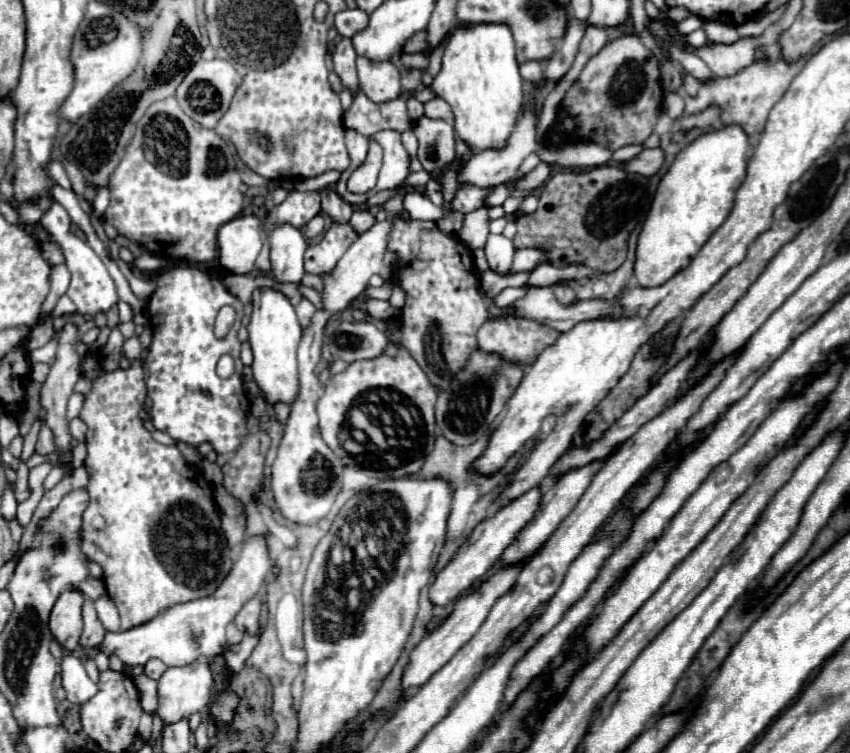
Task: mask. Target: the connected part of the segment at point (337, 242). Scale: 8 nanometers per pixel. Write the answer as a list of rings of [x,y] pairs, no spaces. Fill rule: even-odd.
[[[332,221],[324,237],[318,243],[308,245],[304,253],[304,271],[320,277],[324,273],[330,273],[356,239],[358,239],[358,233],[354,233],[350,223]]]

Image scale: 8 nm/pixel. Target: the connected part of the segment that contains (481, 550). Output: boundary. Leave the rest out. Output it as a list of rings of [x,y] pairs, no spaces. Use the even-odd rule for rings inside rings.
[[[534,487],[534,489],[526,491],[522,497],[510,501],[494,517],[480,521],[476,525],[476,529],[472,531],[472,535],[468,537],[468,541],[460,547],[456,557],[436,575],[436,581],[430,587],[430,601],[436,607],[446,607],[452,601],[456,601],[460,595],[468,593],[476,581],[482,581],[494,569],[494,565],[500,561],[506,547],[510,547],[510,543],[518,537],[518,533],[524,529],[524,525],[534,517],[540,501],[542,501],[542,489]]]

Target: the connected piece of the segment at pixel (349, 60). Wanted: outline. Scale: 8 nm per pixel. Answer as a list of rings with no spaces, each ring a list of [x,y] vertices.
[[[340,39],[334,53],[334,73],[340,77],[342,87],[350,89],[352,97],[358,93],[358,75],[356,75],[356,51],[350,39]]]

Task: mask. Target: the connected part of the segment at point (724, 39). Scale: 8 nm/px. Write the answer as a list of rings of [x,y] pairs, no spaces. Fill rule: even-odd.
[[[708,21],[704,25],[704,31],[706,31],[710,41],[722,43],[722,45],[732,45],[740,39],[738,31],[732,25],[726,25],[726,23],[720,23],[720,21]]]

